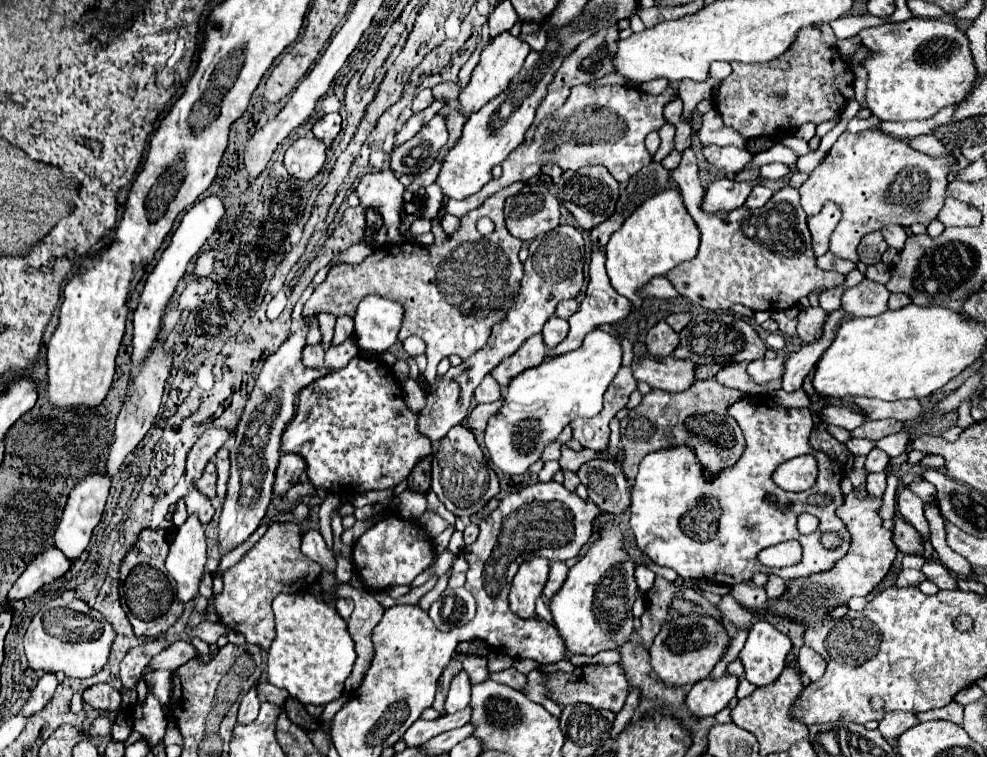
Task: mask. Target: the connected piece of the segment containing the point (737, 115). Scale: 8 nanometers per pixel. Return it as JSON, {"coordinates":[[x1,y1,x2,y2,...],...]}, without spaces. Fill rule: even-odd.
{"coordinates":[[801,28,793,48,785,56,779,56,779,60,771,60,769,64,733,62,731,68,733,72,723,80,715,96,715,108,725,126,737,130,743,138,771,134,781,138,803,122,821,124,835,118,855,98,851,64,837,48,821,42,817,28],[777,94,785,94,785,98,777,98]]}

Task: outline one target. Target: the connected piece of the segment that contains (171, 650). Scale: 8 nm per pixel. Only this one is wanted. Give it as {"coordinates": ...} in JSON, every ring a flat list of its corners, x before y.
{"coordinates":[[175,642,175,644,171,644,167,650,163,650,161,654,157,654,157,656,149,662,149,666,151,666,153,670,163,668,163,670,173,672,173,670,177,670,179,666,183,666,187,660,193,660,197,654,199,654,199,652,197,652,195,646,191,646,189,642]]}

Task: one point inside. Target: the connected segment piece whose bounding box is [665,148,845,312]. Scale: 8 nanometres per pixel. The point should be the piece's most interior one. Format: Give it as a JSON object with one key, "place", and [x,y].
{"place":[763,259]}

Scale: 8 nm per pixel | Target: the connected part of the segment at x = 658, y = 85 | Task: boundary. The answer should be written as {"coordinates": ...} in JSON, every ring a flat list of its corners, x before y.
{"coordinates":[[649,80,649,82,641,84,639,88,641,88,643,92,647,92,647,94,661,94,667,86,669,86,667,80]]}

